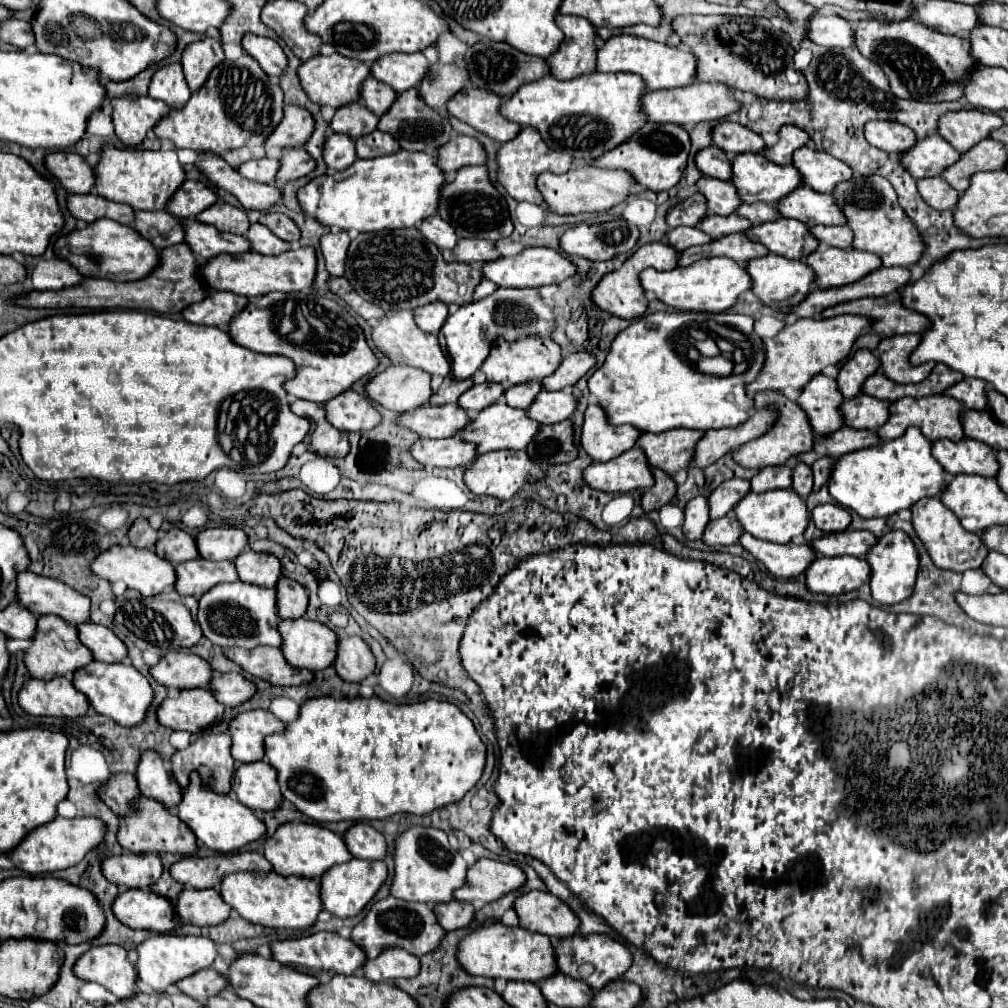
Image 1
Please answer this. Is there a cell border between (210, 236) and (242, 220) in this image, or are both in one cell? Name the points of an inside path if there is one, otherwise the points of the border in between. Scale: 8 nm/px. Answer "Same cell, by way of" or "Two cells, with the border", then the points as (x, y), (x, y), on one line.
Two cells, with the border (195, 219), (200, 223), (213, 225), (220, 231), (245, 236)

